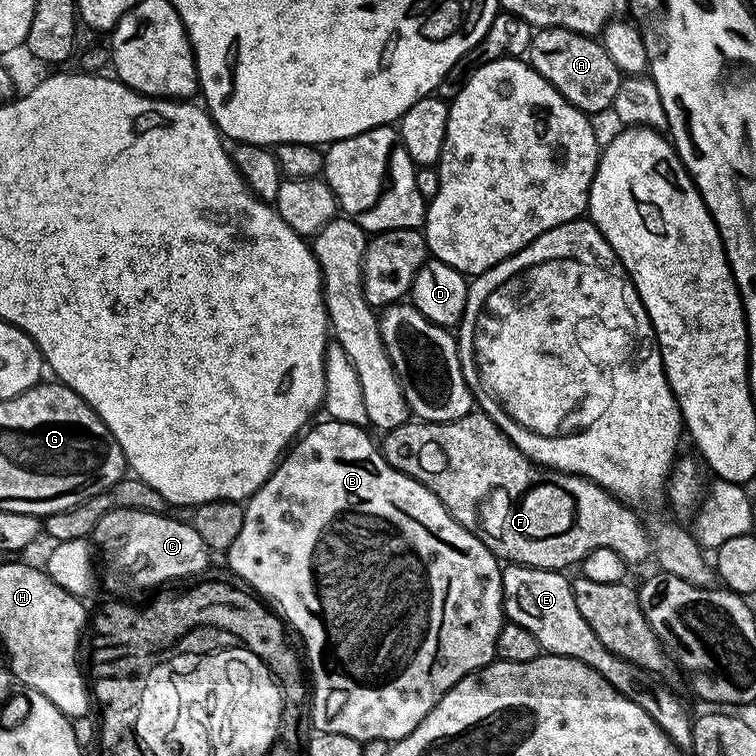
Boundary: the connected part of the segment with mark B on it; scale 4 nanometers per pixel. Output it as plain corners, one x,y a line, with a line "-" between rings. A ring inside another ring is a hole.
324,418
321,424
313,423
287,449
286,455
277,464
275,470
270,474
270,478
266,483
256,491
256,493
248,497
244,504
244,517
242,518
242,530
238,534
238,538
234,538
234,546
230,546
226,553
228,564
232,567
232,572
236,576
241,576
245,580
243,583
257,597
276,596
277,604
274,606
275,611
286,621
287,627
293,628
298,635
304,639
304,652
308,655
308,664
306,660
306,668
312,671
312,680
310,676
310,724
316,732
329,732
330,734
346,734
346,738
354,738
361,742
373,740
374,738
382,738
383,740
398,741
406,738
418,726
418,722
422,722
422,718
426,718
426,714
430,714
430,710
434,710
434,706
443,698
448,691
452,689
458,682
462,682
462,678
466,678
472,672
484,668
486,665
493,663
497,659
496,643
498,642
498,630
502,630
502,626
506,623
504,615
504,587
502,586
502,564
498,557
488,549
480,539
474,534
470,534
470,530
466,530
458,523
453,516
446,510
446,506
442,506
442,502
433,492
426,486
422,486
422,482
418,482
414,478
410,478
406,474
402,474
394,466
390,466
390,462
386,462
383,451
367,436
365,429
358,425
350,425
346,422

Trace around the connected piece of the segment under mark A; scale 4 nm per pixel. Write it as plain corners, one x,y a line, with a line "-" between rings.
565,28
535,29
526,60
542,78
546,78
546,82
550,82
550,86
554,86
554,90
558,90
558,94
562,94
562,98
566,98
566,102
589,114
607,113
622,81
622,73
597,37
583,36

